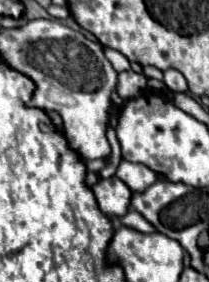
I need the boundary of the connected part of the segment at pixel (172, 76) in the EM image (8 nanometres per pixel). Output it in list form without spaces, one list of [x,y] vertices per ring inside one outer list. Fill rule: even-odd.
[[[167,69],[163,81],[165,81],[165,85],[167,85],[173,93],[177,93],[177,91],[187,91],[187,81],[185,81],[185,77],[183,77],[177,69]]]

